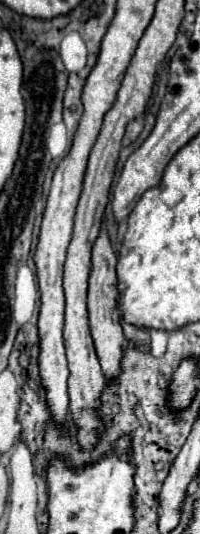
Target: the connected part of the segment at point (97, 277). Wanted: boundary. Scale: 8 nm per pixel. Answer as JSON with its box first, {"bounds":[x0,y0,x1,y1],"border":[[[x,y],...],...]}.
{"bounds":[88,221,124,381],"border":[[[102,221],[100,235],[96,237],[96,243],[92,245],[92,271],[88,277],[88,321],[90,321],[90,333],[94,339],[96,355],[102,365],[104,377],[108,381],[114,381],[116,375],[120,375],[120,359],[124,353],[124,333],[120,327],[120,313],[116,303],[118,291],[116,291],[116,253],[110,245],[106,221]]]}

